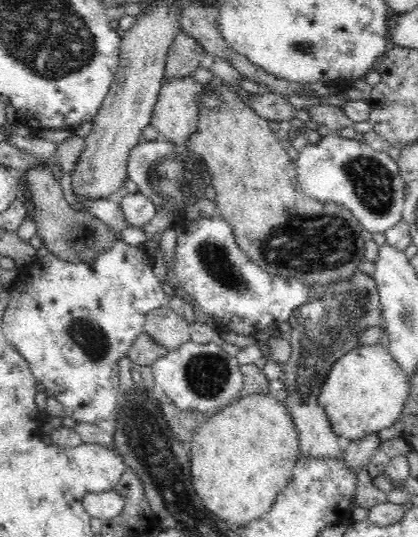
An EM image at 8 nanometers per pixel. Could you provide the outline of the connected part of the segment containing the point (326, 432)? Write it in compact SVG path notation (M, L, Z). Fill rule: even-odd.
M360 270L346 281L314 284L308 289L314 299L290 317L292 351L288 361L283 363L282 376L288 394L284 403L298 430L301 455L333 460L343 457L343 451L338 446L338 435L332 430L328 415L318 402L320 389L332 365L346 352L356 349L357 339L366 329L378 325L377 317L382 312L375 280Z

